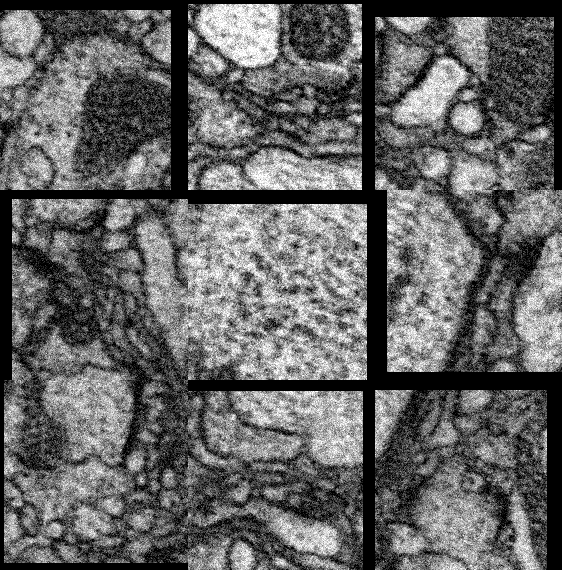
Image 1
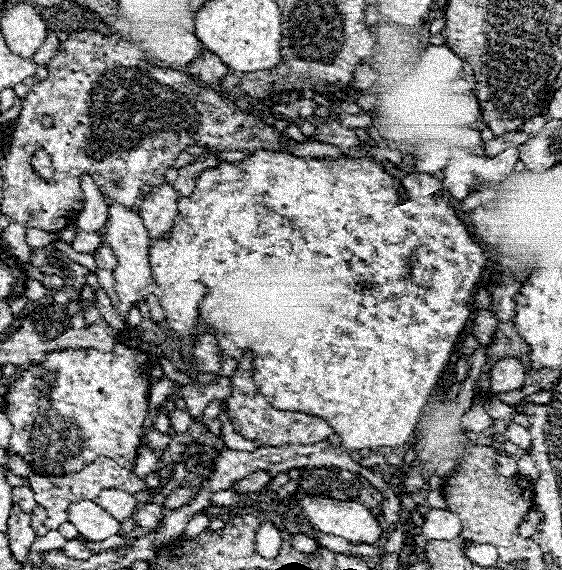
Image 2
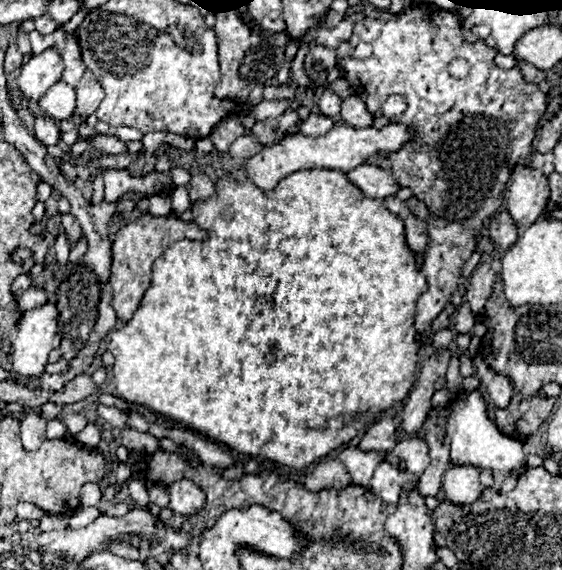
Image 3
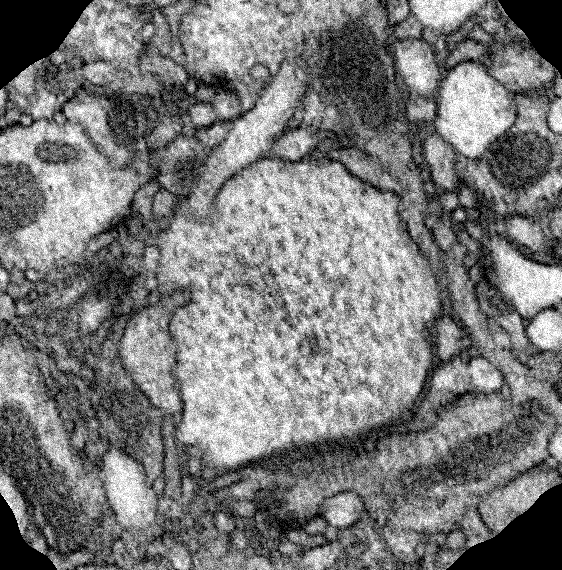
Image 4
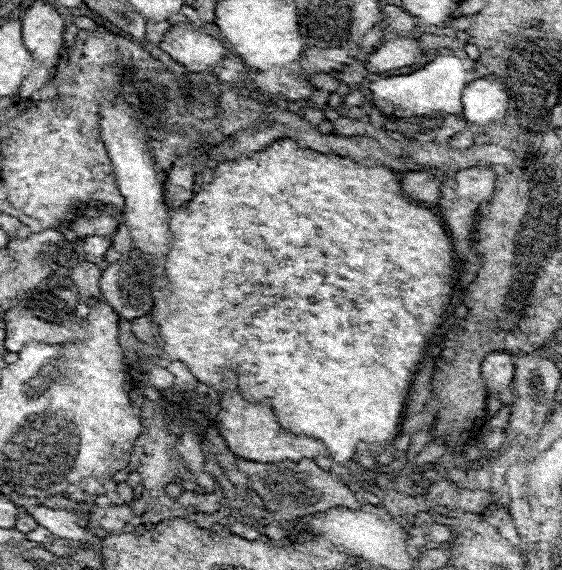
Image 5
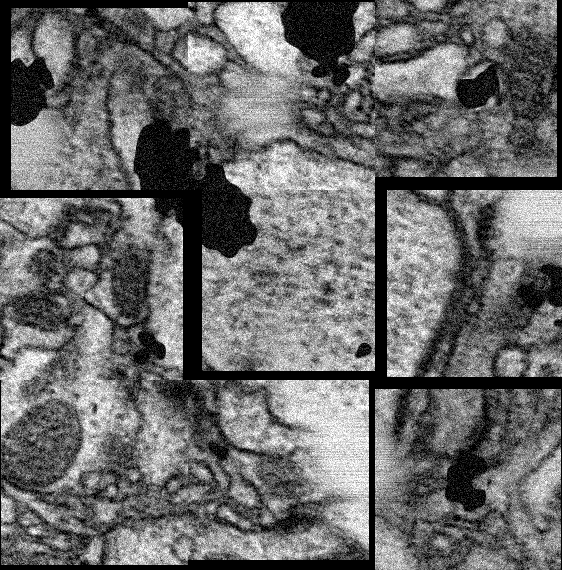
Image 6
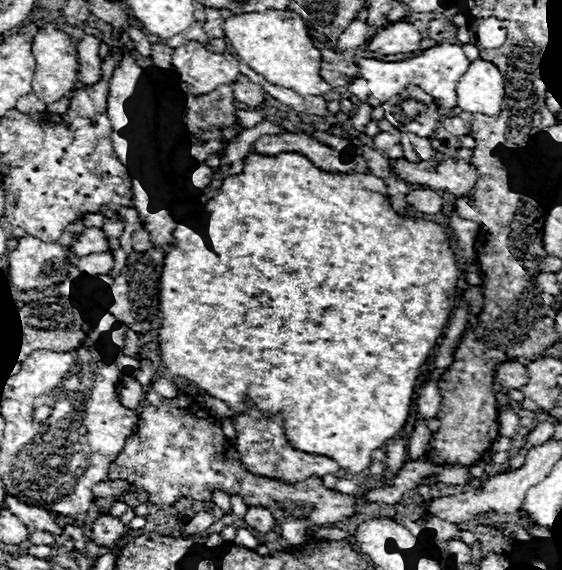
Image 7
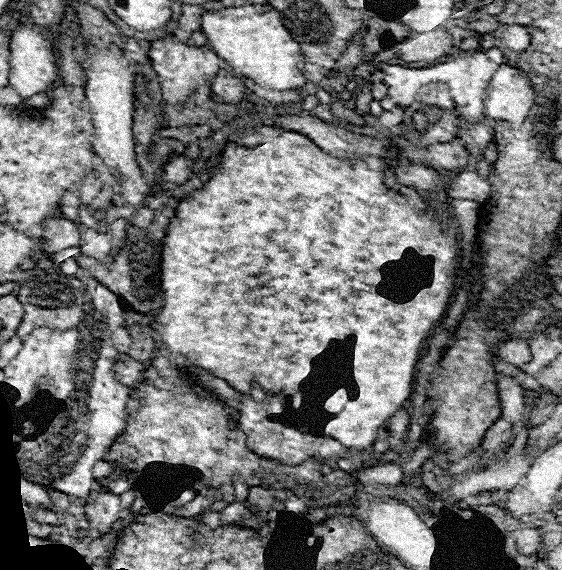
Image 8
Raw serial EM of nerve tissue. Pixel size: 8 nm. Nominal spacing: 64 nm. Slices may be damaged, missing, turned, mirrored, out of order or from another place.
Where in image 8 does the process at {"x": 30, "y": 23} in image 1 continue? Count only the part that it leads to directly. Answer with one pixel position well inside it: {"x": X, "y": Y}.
{"x": 34, "y": 68}

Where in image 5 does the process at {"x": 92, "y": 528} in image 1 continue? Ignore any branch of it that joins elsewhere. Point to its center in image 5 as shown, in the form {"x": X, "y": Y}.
{"x": 63, "y": 524}

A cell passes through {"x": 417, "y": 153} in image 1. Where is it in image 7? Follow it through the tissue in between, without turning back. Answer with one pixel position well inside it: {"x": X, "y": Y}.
{"x": 457, "y": 126}

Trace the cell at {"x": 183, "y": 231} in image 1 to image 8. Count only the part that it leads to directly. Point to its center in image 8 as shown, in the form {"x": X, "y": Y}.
{"x": 180, "y": 170}

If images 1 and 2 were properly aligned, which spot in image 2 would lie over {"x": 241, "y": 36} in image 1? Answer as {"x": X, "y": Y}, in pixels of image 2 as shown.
{"x": 239, "y": 39}

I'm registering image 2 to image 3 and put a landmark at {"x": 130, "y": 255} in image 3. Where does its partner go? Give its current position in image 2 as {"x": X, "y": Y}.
{"x": 268, "y": 429}

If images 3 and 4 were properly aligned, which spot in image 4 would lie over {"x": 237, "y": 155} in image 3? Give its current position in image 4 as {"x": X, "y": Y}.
{"x": 166, "y": 210}

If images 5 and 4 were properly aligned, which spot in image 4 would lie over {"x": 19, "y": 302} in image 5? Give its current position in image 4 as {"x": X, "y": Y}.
{"x": 107, "y": 88}

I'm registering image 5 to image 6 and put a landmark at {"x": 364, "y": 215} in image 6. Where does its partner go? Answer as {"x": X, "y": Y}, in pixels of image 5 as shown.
{"x": 349, "y": 225}

